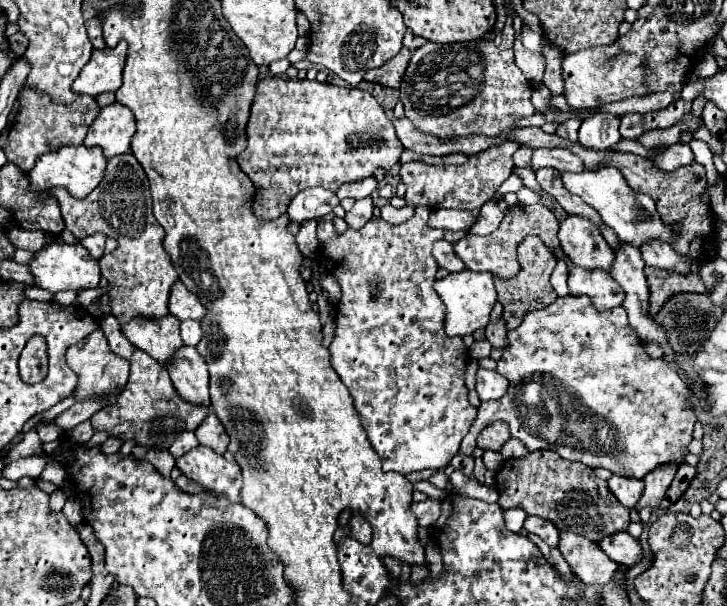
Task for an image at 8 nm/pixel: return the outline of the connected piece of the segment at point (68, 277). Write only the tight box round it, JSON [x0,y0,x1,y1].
[26,242,100,292]

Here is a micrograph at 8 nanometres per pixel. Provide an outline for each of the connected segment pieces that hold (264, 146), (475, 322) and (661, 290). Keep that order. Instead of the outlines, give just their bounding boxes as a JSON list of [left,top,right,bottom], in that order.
[[236,76,404,220],[434,272,496,336],[644,260,708,316]]

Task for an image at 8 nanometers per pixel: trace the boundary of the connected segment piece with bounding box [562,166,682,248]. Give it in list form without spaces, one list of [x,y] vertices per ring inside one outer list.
[[[604,166],[594,172],[578,172],[578,174],[564,172],[562,182],[566,190],[578,194],[586,204],[590,204],[602,216],[604,224],[610,226],[618,234],[618,238],[626,244],[632,244],[636,248],[642,248],[646,242],[654,242],[654,240],[672,244],[678,242],[678,236],[682,234],[680,222],[664,224],[654,206],[654,200],[646,194],[638,194],[636,190],[630,190],[626,178],[622,178],[622,172],[614,166]]]

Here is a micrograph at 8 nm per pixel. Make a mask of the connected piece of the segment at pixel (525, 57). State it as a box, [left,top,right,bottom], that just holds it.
[514,34,544,82]

